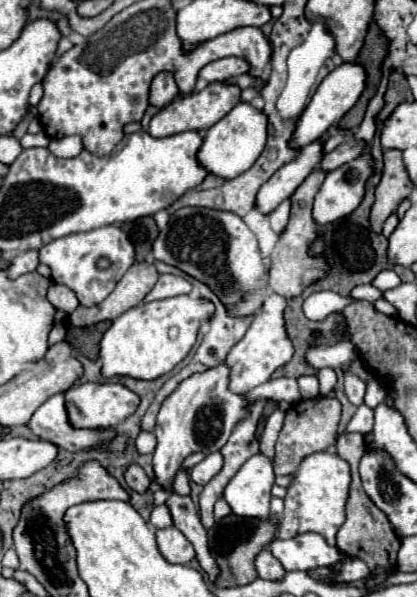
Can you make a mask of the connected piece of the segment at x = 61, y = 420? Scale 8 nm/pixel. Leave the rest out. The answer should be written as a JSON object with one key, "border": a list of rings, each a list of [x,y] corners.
{"border":[[[63,394],[51,396],[41,408],[37,408],[27,426],[39,438],[53,442],[67,452],[101,448],[117,436],[115,428],[75,428],[69,422]]]}

